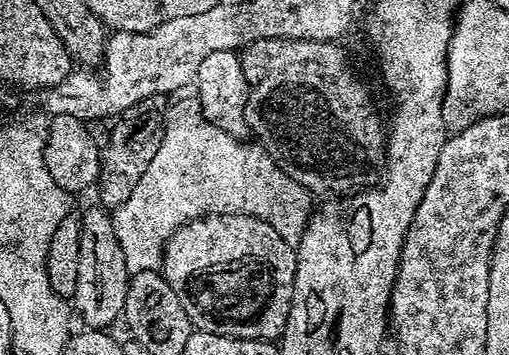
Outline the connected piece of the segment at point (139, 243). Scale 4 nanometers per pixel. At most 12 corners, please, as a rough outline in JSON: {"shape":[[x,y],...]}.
{"shape":[[167,107],[162,144],[111,211],[129,275],[208,214],[299,246],[313,195],[261,146]]}

